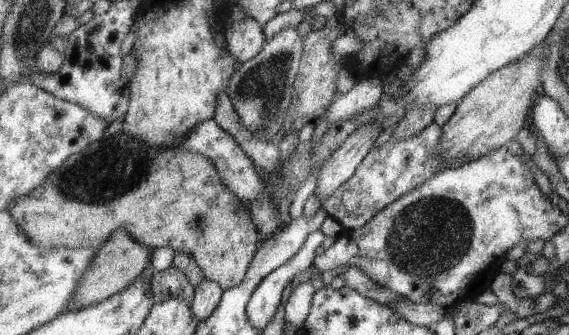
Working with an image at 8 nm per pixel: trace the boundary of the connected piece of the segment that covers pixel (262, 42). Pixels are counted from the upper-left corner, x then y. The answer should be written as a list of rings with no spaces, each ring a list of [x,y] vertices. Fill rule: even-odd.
[[[250,16],[240,23],[229,24],[223,34],[225,48],[235,55],[241,64],[254,59],[267,43],[263,25]]]

